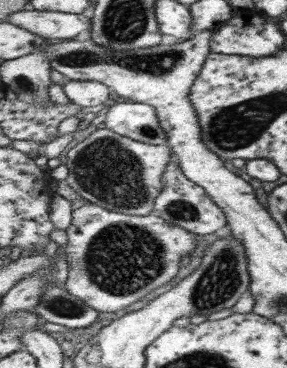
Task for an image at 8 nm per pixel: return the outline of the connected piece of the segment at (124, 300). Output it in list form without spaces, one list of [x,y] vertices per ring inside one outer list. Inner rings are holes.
[[[91,202],[73,211],[73,220],[66,233],[68,242],[64,252],[69,273],[65,288],[76,298],[101,312],[125,310],[127,306],[143,300],[151,292],[169,284],[177,276],[183,256],[195,252],[199,238],[189,230],[165,221],[159,214],[147,216],[123,214]]]

